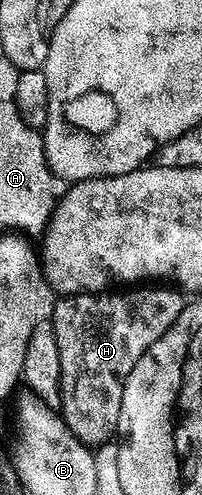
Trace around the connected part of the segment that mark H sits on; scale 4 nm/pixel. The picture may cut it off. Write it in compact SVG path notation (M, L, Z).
M131 286L126 290L60 295L58 299L55 309L49 313L49 319L53 334L57 334L57 354L61 358L61 419L82 444L98 446L118 433L125 382L149 346L153 346L153 342L157 342L157 338L161 338L161 334L165 334L173 322L177 322L185 296L175 286Z

